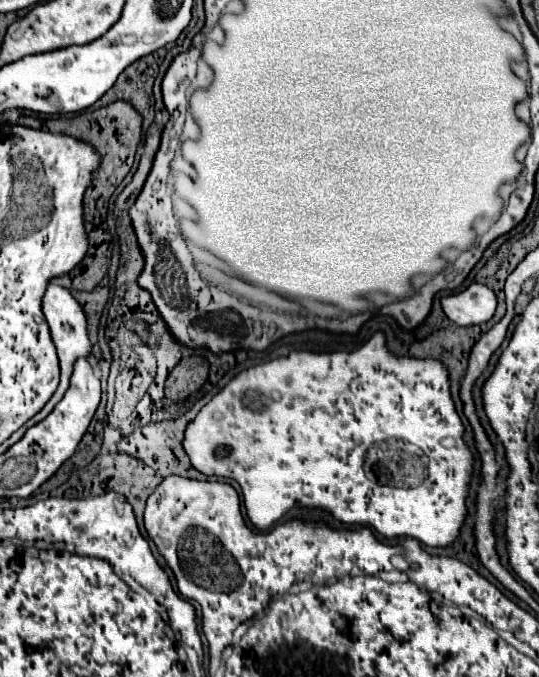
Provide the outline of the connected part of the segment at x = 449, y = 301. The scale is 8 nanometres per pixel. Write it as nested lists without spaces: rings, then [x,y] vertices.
[[[473,282],[459,294],[441,298],[441,308],[445,316],[457,326],[475,326],[487,322],[495,314],[497,298],[493,290],[485,284]]]

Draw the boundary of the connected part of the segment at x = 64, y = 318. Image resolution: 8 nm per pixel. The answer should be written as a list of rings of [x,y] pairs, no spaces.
[[[49,284],[49,288],[45,290],[45,296],[41,298],[41,310],[49,324],[49,332],[57,348],[59,364],[73,364],[77,358],[87,358],[91,352],[91,342],[87,338],[87,318],[79,302],[69,294],[69,290],[57,284]]]

